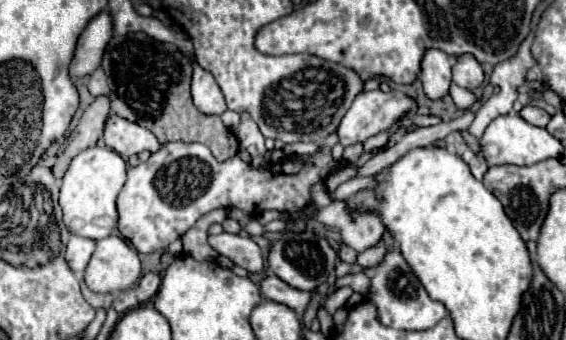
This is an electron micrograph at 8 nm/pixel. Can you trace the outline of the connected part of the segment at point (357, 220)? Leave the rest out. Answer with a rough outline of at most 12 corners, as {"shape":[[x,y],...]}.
{"shape":[[345,202],[317,208],[315,220],[341,230],[343,242],[365,252],[381,242],[381,220],[347,212]]}

